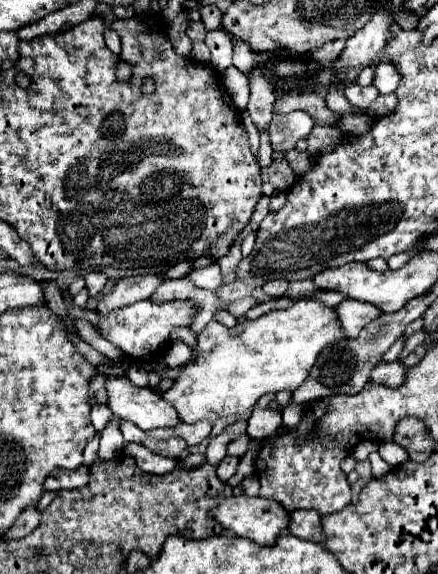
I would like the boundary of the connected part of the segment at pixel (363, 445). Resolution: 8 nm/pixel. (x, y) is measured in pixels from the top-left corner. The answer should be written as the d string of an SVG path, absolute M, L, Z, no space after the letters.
M363 440L352 450L352 455L357 461L366 460L370 453L378 450L378 444L375 441Z

